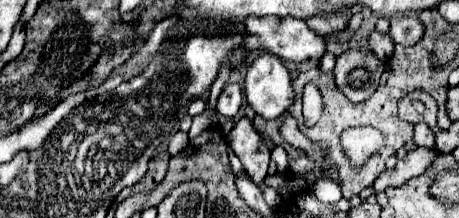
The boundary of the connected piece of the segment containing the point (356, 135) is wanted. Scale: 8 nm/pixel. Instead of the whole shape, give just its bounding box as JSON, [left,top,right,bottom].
[342,128,384,167]

